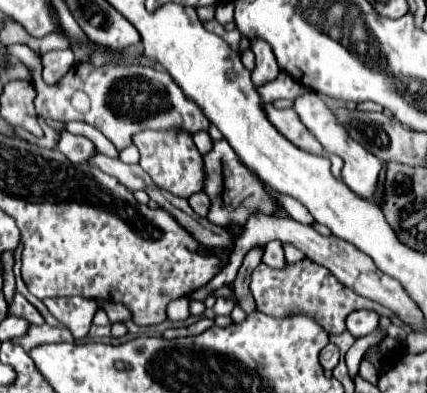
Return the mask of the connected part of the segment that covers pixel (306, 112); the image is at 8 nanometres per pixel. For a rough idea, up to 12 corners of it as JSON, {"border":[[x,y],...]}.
{"border":[[301,94],[295,112],[325,152],[343,158],[343,182],[367,200],[381,162],[331,108]]}

